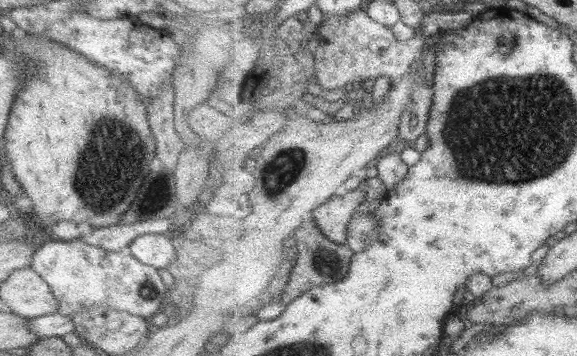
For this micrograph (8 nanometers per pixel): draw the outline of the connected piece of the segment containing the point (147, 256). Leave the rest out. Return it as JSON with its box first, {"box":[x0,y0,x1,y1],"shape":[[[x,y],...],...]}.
{"box":[130,234,176,268],"shape":[[[166,234],[140,235],[130,243],[130,252],[134,258],[154,268],[173,268],[176,248]]]}

